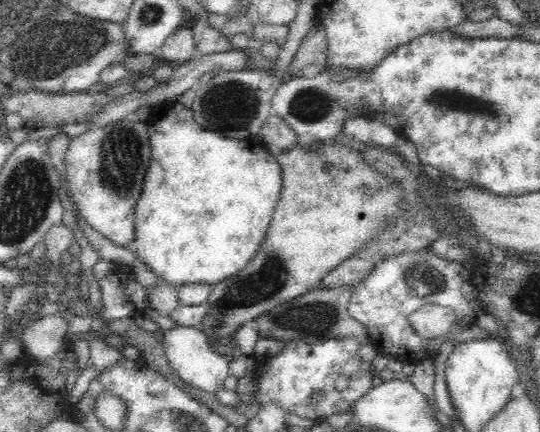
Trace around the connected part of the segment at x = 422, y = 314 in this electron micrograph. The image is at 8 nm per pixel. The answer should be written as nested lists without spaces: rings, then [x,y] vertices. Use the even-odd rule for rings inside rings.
[[[427,304],[412,310],[408,315],[408,321],[418,336],[438,338],[449,334],[457,320],[451,308],[439,304]]]

